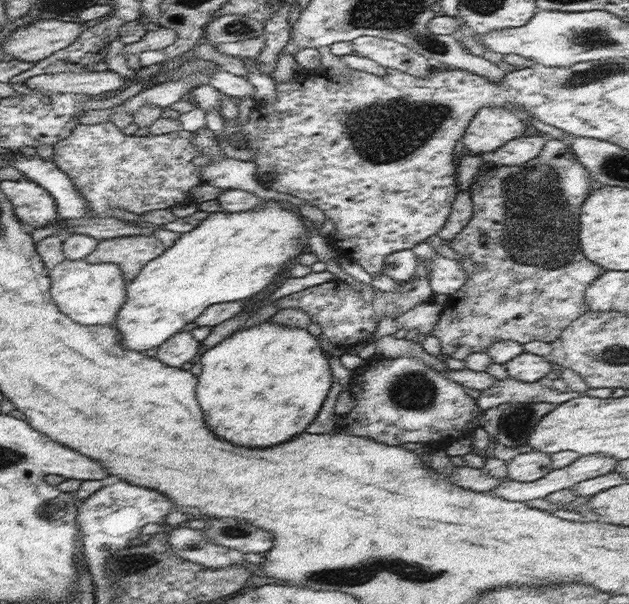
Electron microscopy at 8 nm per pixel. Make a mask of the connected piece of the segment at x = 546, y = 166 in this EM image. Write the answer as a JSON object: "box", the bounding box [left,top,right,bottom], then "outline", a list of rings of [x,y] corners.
{"box":[430,137,606,360],"outline":[[[548,137],[543,146],[543,151],[537,157],[530,159],[529,162],[516,166],[497,165],[495,169],[487,172],[486,175],[481,175],[481,177],[475,179],[469,187],[474,209],[472,218],[458,235],[449,242],[450,247],[461,254],[460,264],[467,274],[467,279],[461,289],[451,294],[448,297],[448,302],[443,303],[443,311],[430,333],[430,335],[436,335],[437,339],[439,339],[441,353],[444,356],[464,360],[469,354],[485,352],[490,345],[501,340],[513,340],[522,344],[529,343],[529,341],[546,341],[553,344],[571,322],[590,309],[586,302],[587,288],[600,275],[603,275],[606,269],[595,265],[595,263],[591,263],[589,259],[585,259],[585,255],[581,253],[579,241],[575,241],[577,235],[579,235],[579,211],[581,211],[581,205],[583,205],[585,197],[591,191],[589,185],[591,185],[589,172],[576,158],[576,153],[562,139],[558,140],[553,137]]]}

